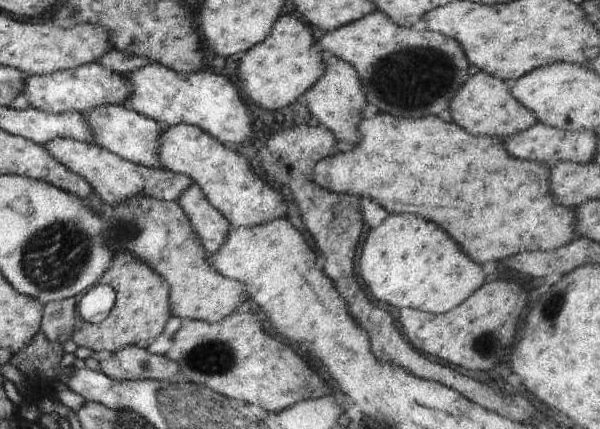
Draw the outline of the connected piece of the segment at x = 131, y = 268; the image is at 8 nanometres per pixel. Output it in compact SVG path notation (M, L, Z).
M118 252L113 256L111 266L99 279L99 284L106 284L115 291L117 300L112 312L99 324L88 323L79 316L78 306L76 306L74 308L75 326L70 339L78 347L111 353L133 345L142 349L152 345L172 315L168 307L169 285L164 278L151 270L146 263L134 259L130 254Z

